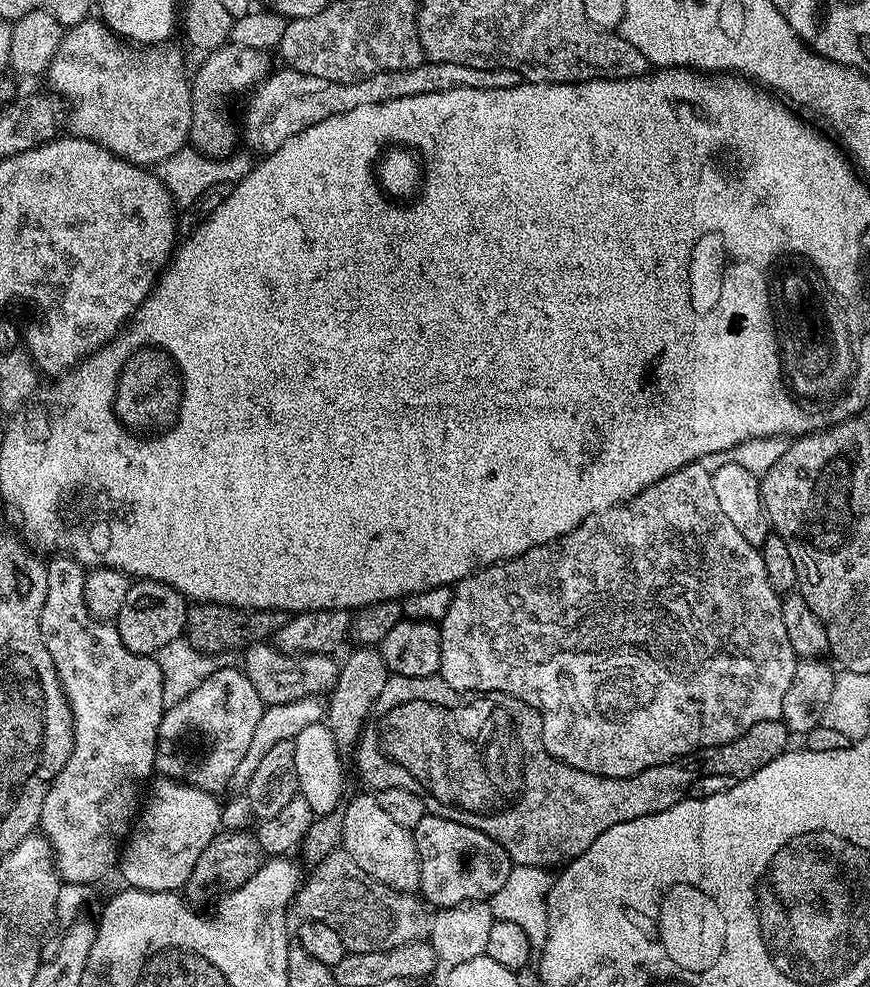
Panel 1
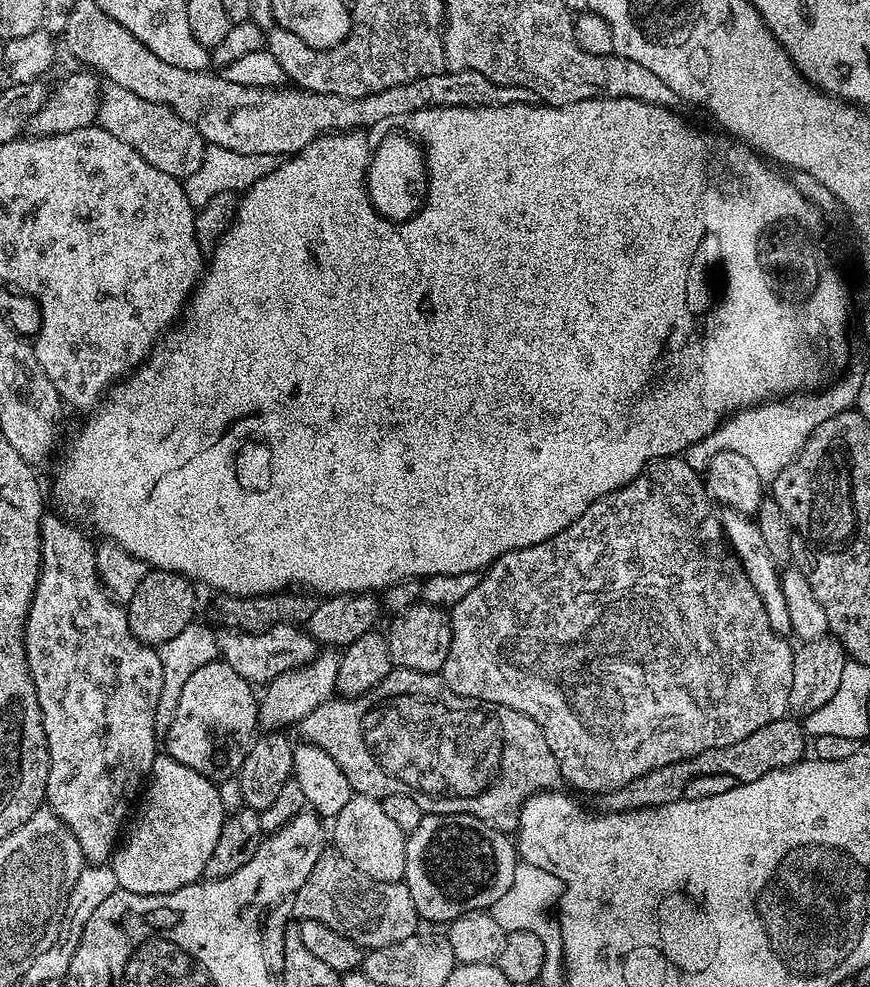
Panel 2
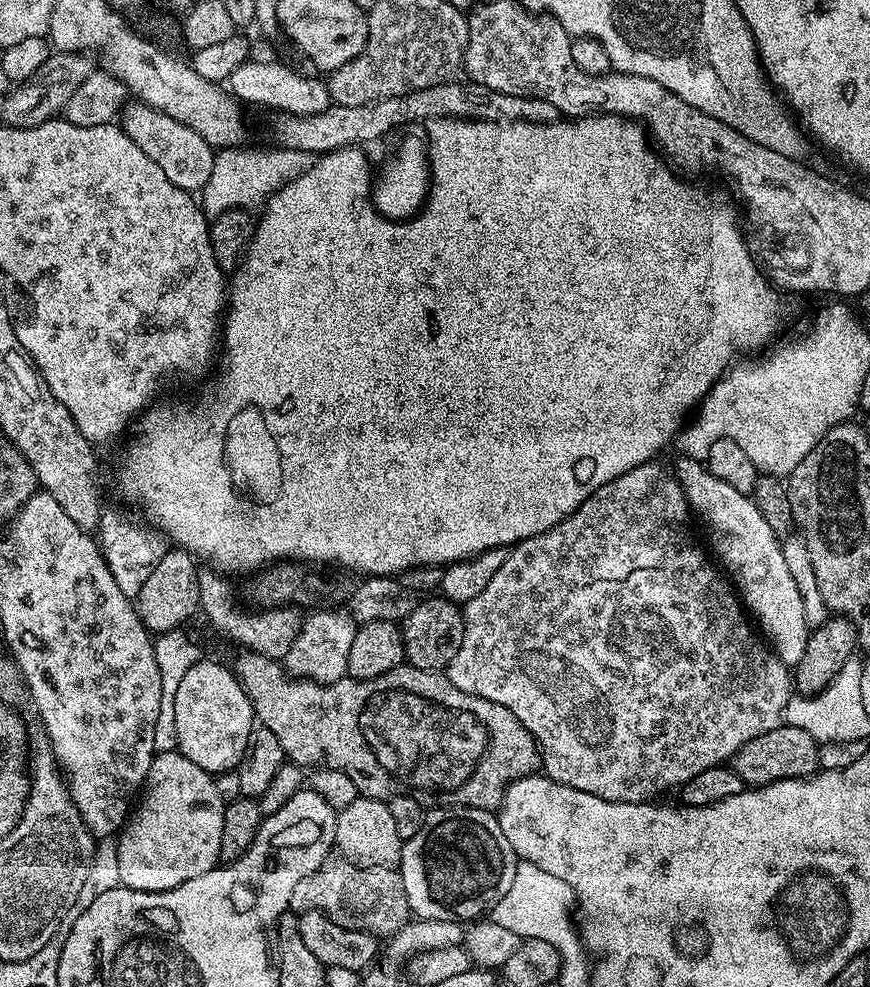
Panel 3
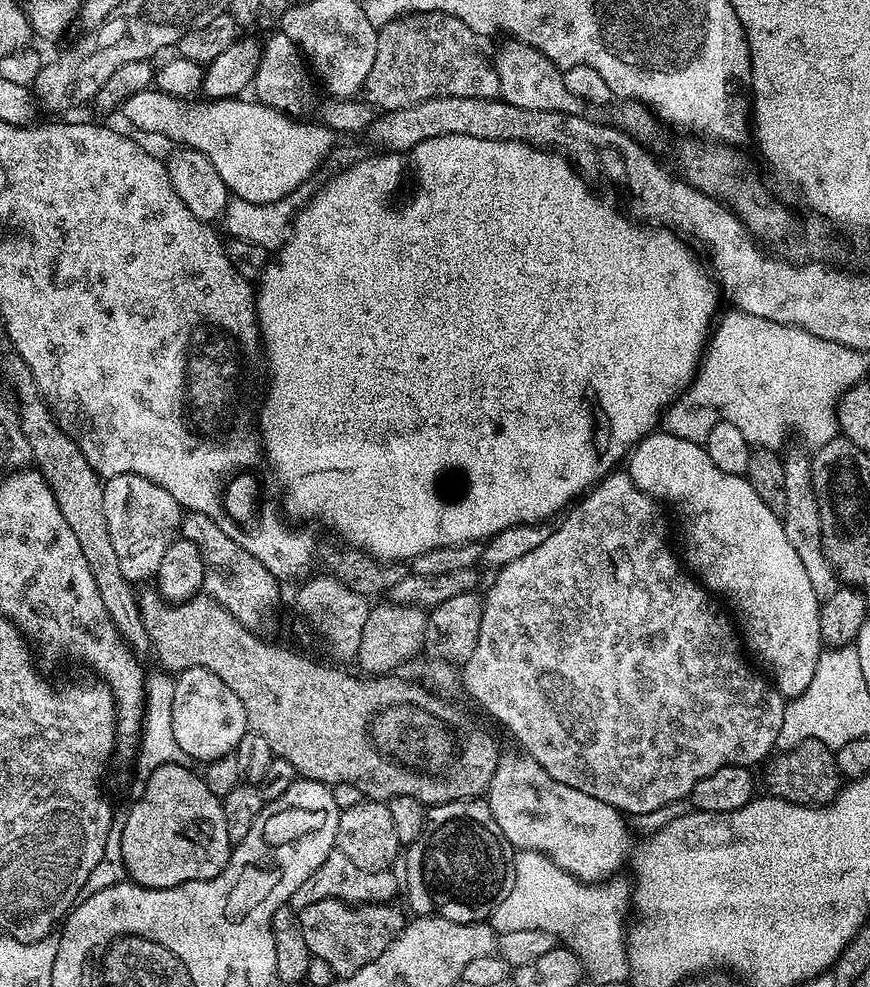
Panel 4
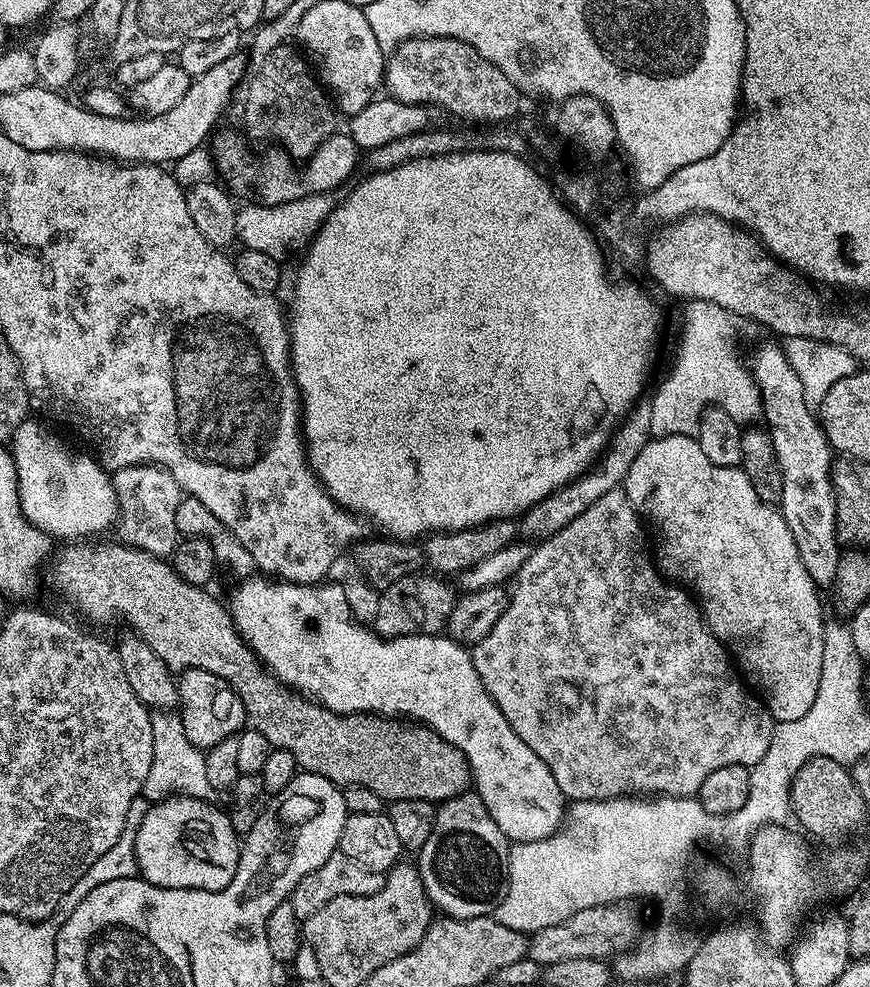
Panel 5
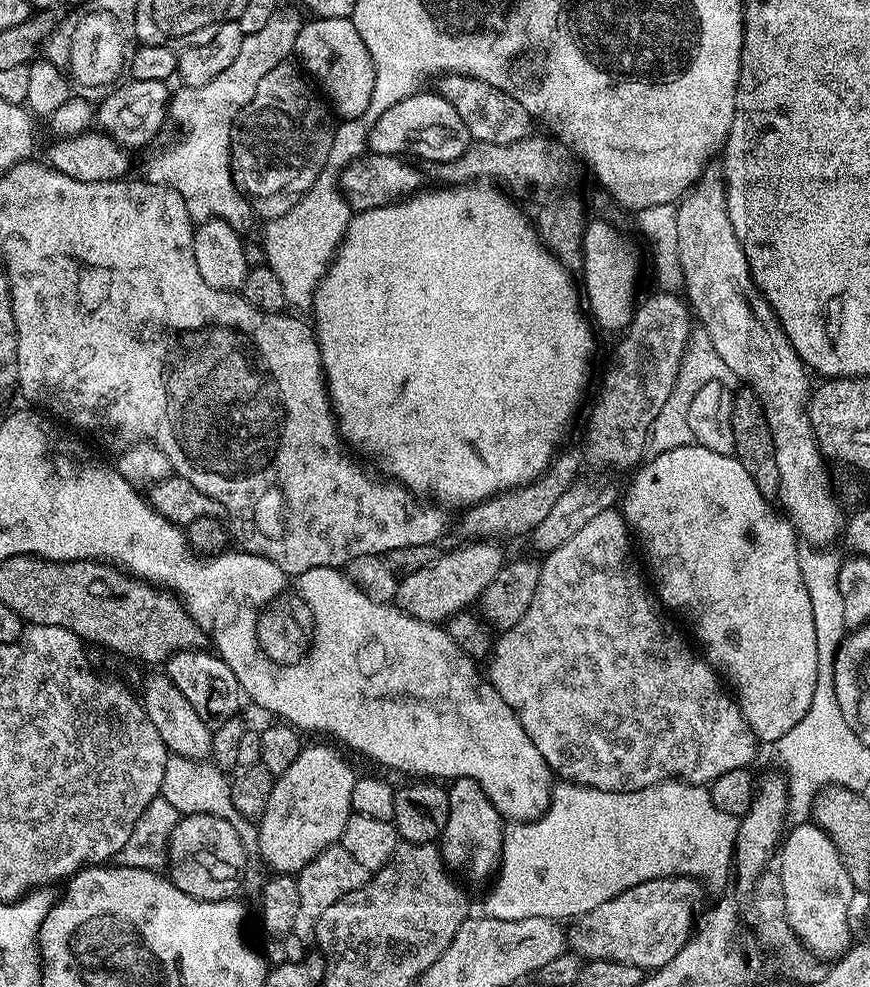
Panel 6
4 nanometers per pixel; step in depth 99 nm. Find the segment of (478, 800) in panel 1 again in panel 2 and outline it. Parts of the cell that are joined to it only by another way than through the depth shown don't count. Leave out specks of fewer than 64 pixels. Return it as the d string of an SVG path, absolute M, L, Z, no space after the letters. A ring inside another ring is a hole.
M393 667L392 672L386 674L386 678L382 678L382 682L378 682L378 686L371 688L364 696L333 698L327 700L322 706L318 706L310 714L306 714L306 718L300 720L298 731L304 735L301 737L307 743L317 744L319 748L326 750L326 754L330 754L330 758L334 758L334 762L338 762L338 770L342 770L342 774L346 774L353 793L361 796L383 798L397 792L399 785L401 789L412 795L414 802L418 802L418 806L422 806L425 814L433 816L470 814L474 818L486 822L491 828L496 828L499 832L505 834L515 833L520 822L520 811L529 798L537 796L540 792L555 789L559 785L556 783L561 783L562 780L558 762L548 748L548 743L542 734L540 724L534 722L534 718L530 718L526 714L522 714L505 704L466 702L464 697L454 694L454 690L450 690L450 686L444 679L430 672ZM796 718L775 720L762 726L762 730L754 730L754 734L742 738L742 742L734 742L731 746L714 746L714 750L702 750L702 754L694 758L686 758L682 762L674 762L658 770L650 770L642 774L642 778L634 778L634 782L628 782L618 790L603 793L599 797L601 809L604 812L633 812L643 808L666 806L675 800L684 799L686 786L690 786L690 782L702 774L730 774L730 778L742 784L754 782L770 770L796 764L805 752L806 733L801 721Z

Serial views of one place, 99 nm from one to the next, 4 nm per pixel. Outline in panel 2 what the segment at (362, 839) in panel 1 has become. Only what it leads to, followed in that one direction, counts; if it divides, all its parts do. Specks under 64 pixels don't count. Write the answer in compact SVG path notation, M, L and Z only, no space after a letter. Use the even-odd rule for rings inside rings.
M353 794L350 802L338 810L338 814L330 824L330 840L335 851L353 864L363 876L378 882L401 883L406 870L406 833L398 830L398 825L382 810L380 800L374 796ZM332 824L332 828L331 828Z

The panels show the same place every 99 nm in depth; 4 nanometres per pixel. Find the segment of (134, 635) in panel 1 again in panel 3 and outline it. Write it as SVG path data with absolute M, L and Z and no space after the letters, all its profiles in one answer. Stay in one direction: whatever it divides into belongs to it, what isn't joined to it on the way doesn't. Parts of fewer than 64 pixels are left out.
M183 550L165 551L164 557L154 566L150 578L134 598L136 613L149 632L175 632L185 627L184 623L200 612L200 587L198 586L198 561L191 552Z

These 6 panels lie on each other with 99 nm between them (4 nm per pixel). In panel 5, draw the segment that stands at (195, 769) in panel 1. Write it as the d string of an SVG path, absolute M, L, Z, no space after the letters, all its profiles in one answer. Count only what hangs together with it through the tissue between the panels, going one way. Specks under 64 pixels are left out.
M187 668L185 672L179 673L178 691L178 717L186 738L190 738L195 748L213 748L218 742L222 742L222 738L235 736L245 727L244 707L238 694L225 680L218 678L218 674L210 674L210 670L201 668Z

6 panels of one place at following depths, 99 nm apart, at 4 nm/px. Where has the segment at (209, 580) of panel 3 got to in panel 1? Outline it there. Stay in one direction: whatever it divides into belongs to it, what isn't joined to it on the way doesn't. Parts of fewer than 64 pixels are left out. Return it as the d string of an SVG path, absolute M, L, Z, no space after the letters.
M268 642L250 645L243 649L243 656L242 670L250 678L254 690L258 690L258 698L262 698L265 706L298 702L307 696L323 697L332 691L334 682L340 673L340 664L332 661L331 655L298 654L294 656L280 651Z

